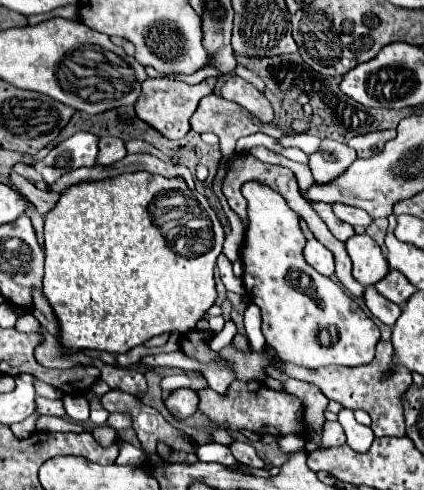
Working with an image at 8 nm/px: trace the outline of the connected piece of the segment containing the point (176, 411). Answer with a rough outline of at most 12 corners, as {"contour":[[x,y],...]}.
{"contour":[[188,388],[174,390],[164,400],[180,420],[198,410],[198,396]]}

